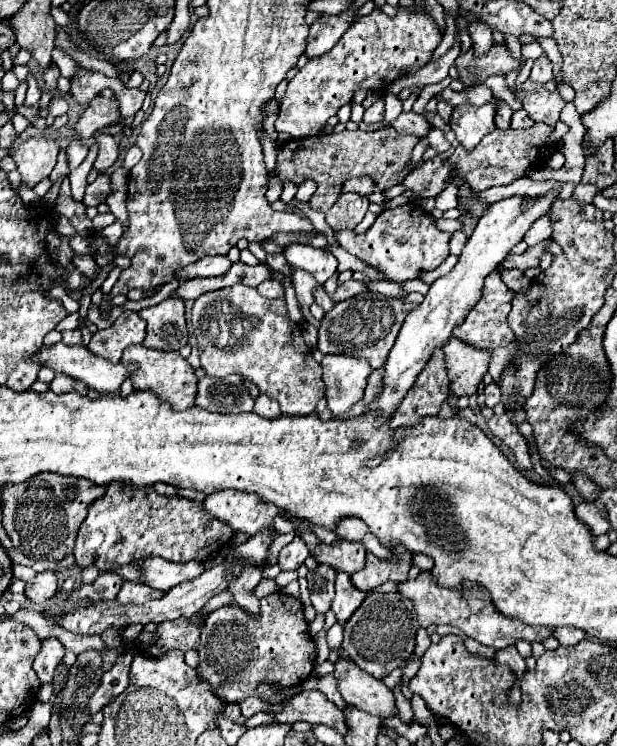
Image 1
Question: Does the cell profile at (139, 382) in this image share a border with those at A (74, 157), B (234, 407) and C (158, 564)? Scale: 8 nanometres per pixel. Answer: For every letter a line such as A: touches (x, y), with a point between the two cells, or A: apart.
A: apart
B: touches (196, 392)
C: apart

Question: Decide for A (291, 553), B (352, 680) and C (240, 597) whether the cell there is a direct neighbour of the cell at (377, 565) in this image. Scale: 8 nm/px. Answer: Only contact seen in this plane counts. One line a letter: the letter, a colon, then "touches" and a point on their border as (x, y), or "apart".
A: apart
B: apart
C: apart

